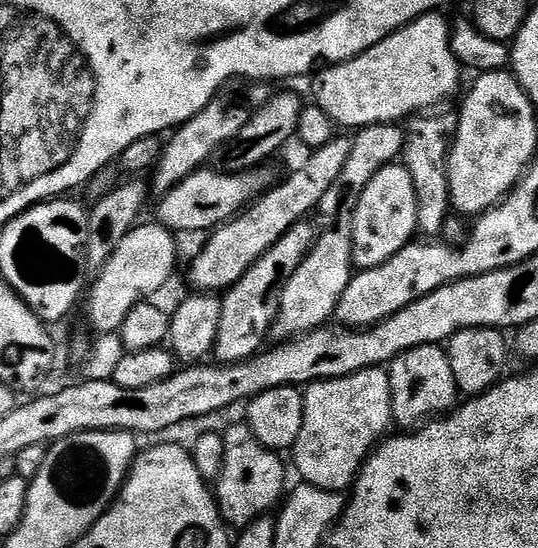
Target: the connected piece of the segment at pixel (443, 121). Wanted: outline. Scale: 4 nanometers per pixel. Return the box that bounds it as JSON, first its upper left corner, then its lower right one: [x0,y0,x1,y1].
[400,114,458,238]

